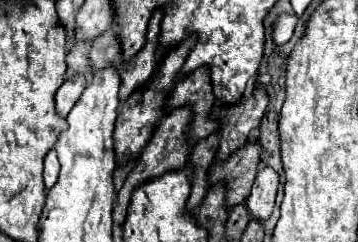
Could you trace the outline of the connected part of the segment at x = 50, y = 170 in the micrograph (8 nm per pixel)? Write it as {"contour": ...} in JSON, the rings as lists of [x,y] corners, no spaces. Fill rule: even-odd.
{"contour":[[[51,150],[47,156],[45,156],[45,172],[43,172],[43,178],[45,178],[45,188],[53,188],[53,184],[57,182],[57,176],[59,176],[59,160],[57,160],[57,152]]]}

